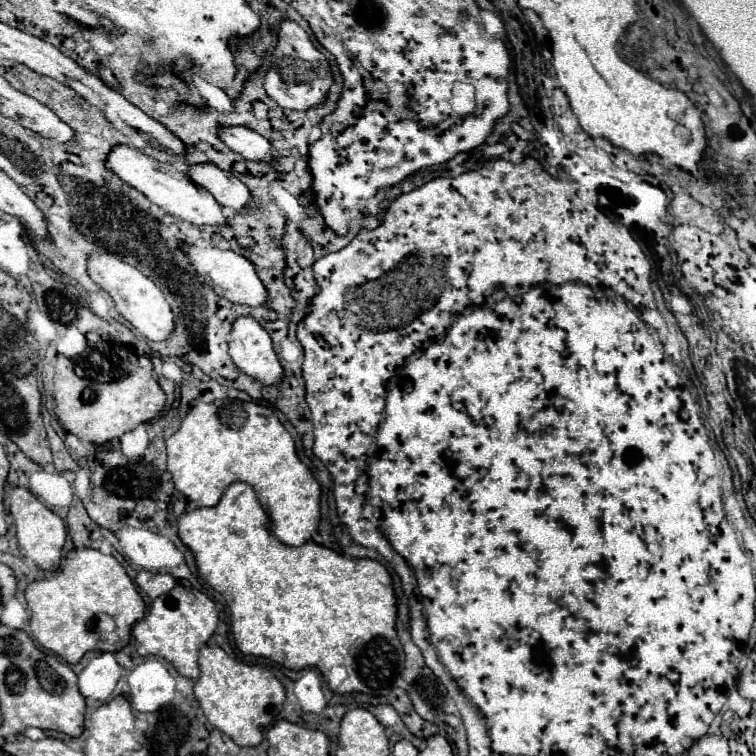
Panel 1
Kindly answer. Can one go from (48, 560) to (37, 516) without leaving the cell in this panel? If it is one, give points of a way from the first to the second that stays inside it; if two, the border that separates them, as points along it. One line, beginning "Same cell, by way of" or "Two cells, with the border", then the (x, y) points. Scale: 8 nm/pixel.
Same cell, by way of (45, 538)

